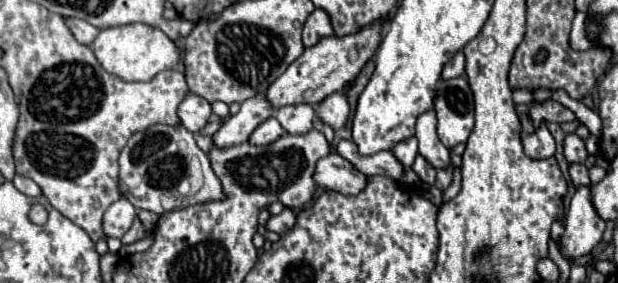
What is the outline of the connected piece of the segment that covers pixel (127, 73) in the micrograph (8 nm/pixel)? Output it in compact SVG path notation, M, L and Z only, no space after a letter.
M142 23L102 29L92 43L92 51L98 63L122 81L150 81L156 73L172 69L180 59L174 41L170 41L162 31L156 31L154 27L144 27Z

